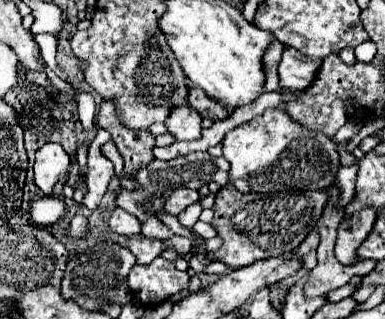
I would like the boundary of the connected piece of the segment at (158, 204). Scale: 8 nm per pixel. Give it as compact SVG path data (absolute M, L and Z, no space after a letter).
M193 152L193 154L187 154L185 158L177 158L177 160L169 160L169 162L153 160L133 176L133 180L139 184L139 188L135 188L135 190L121 188L115 194L115 204L139 218L143 236L159 238L159 240L171 238L173 232L157 218L157 214L163 210L169 194L181 186L183 188L195 188L195 190L201 184L209 184L209 182L217 182L217 184L225 186L229 182L227 172L229 172L229 162L225 162L225 158L213 158L209 152Z

